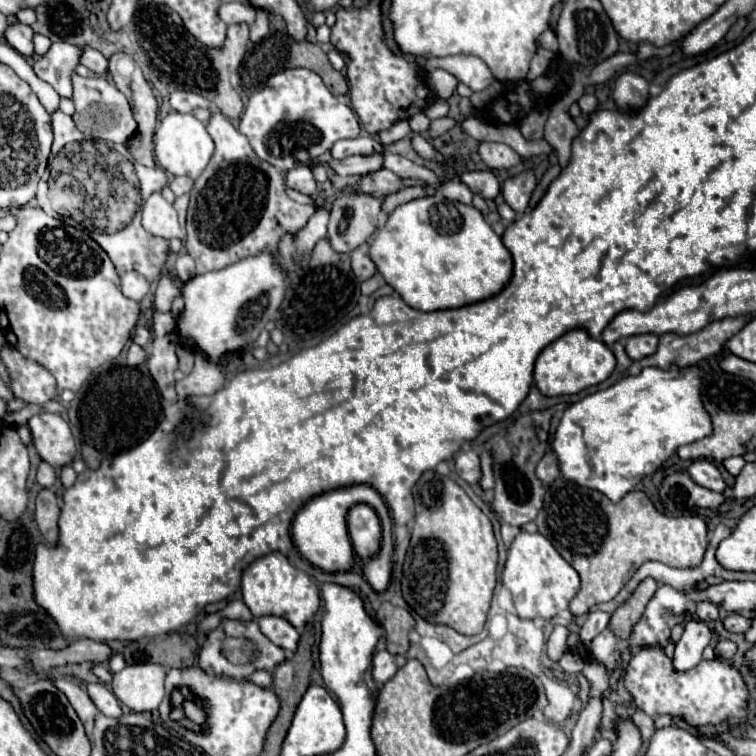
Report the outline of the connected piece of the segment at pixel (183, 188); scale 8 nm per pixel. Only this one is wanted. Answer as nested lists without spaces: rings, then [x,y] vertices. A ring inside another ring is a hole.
[[[182,176],[182,178],[172,178],[168,186],[170,186],[170,190],[172,190],[176,196],[182,196],[182,194],[186,194],[186,192],[192,190],[194,180],[190,180],[190,178],[186,178],[186,176]]]

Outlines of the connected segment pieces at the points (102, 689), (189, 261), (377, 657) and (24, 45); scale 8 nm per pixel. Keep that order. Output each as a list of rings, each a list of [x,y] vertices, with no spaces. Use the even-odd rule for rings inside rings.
[[[88,684],[88,694],[90,694],[92,702],[96,704],[96,708],[104,716],[112,716],[112,718],[120,718],[122,716],[122,708],[120,708],[118,698],[104,684]]]
[[[182,252],[178,258],[176,258],[176,272],[182,280],[188,280],[190,278],[190,272],[196,274],[196,266],[194,266],[194,258],[188,254],[188,252]]]
[[[378,650],[372,656],[372,680],[376,682],[376,686],[382,686],[384,682],[388,682],[394,674],[396,674],[398,666],[394,662],[394,656],[386,650]]]
[[[12,22],[8,24],[6,28],[6,42],[10,46],[14,46],[22,56],[32,56],[34,54],[34,46],[32,46],[32,36],[34,36],[34,30],[28,26],[28,24],[22,24],[22,22]]]

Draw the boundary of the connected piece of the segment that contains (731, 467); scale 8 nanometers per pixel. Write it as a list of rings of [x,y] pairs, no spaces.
[[[732,456],[732,458],[726,458],[724,460],[724,468],[732,474],[732,476],[738,476],[740,474],[740,470],[744,468],[744,458],[742,456]]]

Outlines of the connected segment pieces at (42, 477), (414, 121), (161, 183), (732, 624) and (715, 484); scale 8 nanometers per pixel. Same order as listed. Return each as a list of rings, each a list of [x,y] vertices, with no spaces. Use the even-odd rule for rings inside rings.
[[[40,462],[36,480],[38,480],[38,484],[40,484],[42,488],[50,488],[50,486],[54,484],[54,480],[56,480],[56,472],[54,472],[54,468],[52,468],[48,462]]]
[[[424,112],[412,116],[408,122],[410,122],[412,132],[416,132],[416,134],[424,134],[424,132],[428,130],[428,126],[430,126],[430,118],[428,118]]]
[[[134,162],[134,166],[136,166],[136,174],[138,174],[138,180],[140,180],[142,194],[160,192],[168,184],[168,176],[162,168],[146,168],[138,162]]]
[[[728,614],[724,618],[724,628],[728,632],[746,632],[750,628],[750,622],[752,622],[750,618],[744,618],[740,614]]]
[[[696,460],[696,462],[688,468],[688,472],[690,472],[692,480],[694,480],[696,484],[704,486],[704,488],[710,488],[710,490],[714,490],[714,492],[724,492],[724,490],[728,488],[726,482],[724,482],[724,478],[720,476],[718,468],[716,468],[712,462],[708,462],[708,460]]]

